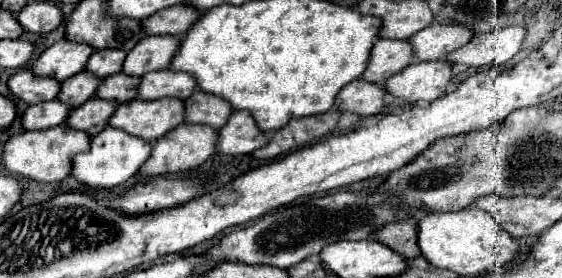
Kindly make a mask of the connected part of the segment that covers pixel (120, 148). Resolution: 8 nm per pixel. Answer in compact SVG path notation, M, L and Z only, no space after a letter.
M104 128L98 136L94 136L90 140L90 150L76 154L72 158L72 176L90 186L90 188L114 188L118 184L124 184L128 178L132 178L138 168L146 162L146 158L150 156L152 146L140 138L134 138L122 130L114 130L114 128Z

